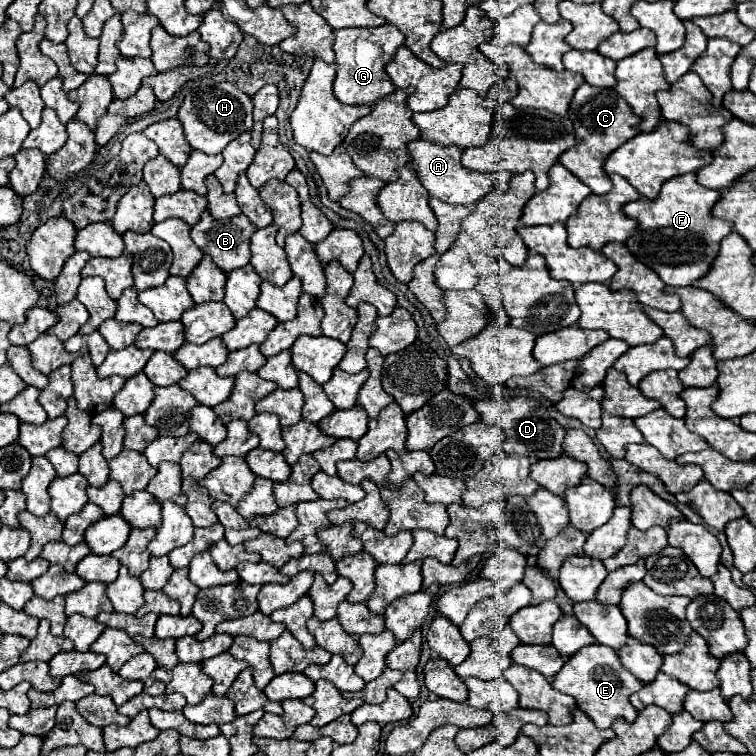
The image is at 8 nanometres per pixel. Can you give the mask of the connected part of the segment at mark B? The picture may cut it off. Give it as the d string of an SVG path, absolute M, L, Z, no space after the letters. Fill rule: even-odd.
M202 212L200 222L192 228L192 240L222 272L230 272L250 262L250 238L254 232L256 226L244 214L216 220Z

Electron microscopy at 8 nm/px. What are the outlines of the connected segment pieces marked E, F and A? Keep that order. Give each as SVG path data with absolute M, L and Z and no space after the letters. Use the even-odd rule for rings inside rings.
M592 644L592 646L580 648L580 652L576 652L576 656L572 656L564 664L564 668L554 676L552 686L562 694L572 696L578 708L586 712L596 724L596 728L600 730L610 728L612 722L618 718L626 722L634 722L638 716L638 712L630 704L630 696L642 688L642 682L620 664L616 650L608 646Z
M680 174L662 184L660 196L654 200L640 198L622 206L622 212L636 220L638 226L624 242L626 248L648 268L652 268L668 286L690 286L704 276L718 254L720 240L732 232L732 224L710 214L720 198L718 190L704 188L696 182L696 174Z
M414 140L408 144L410 156L414 160L414 170L418 180L422 182L422 186L428 190L428 194L432 198L438 198L442 202L450 202L450 204L474 204L478 202L482 196L486 196L496 184L508 180L512 174L508 172L496 172L496 174L482 174L482 172L468 172L462 164L460 164L460 156L462 150L458 146L438 146L426 140Z

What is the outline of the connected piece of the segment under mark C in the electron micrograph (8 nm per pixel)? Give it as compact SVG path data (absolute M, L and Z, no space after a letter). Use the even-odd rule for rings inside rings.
M584 82L572 98L568 118L574 124L576 146L566 150L558 162L566 166L572 174L576 174L586 186L590 186L594 194L606 194L612 188L612 182L604 174L602 162L608 158L610 152L614 152L618 146L638 134L638 116L632 112L626 100L616 94L614 88L596 88Z

